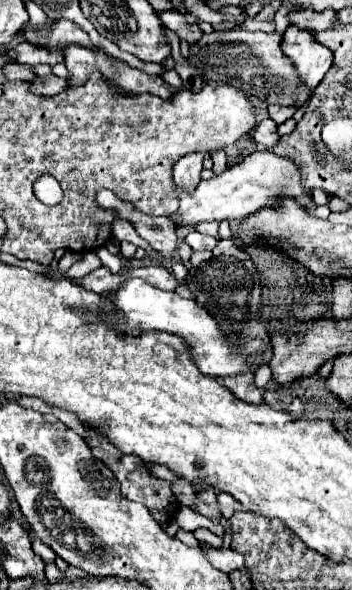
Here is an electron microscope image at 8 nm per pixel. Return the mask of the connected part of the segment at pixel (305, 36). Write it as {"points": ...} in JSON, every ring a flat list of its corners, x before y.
{"points":[[289,26,283,34,281,52,293,62,301,82,311,92,321,84,333,62,331,50,321,46,309,30,293,30,293,26]]}

